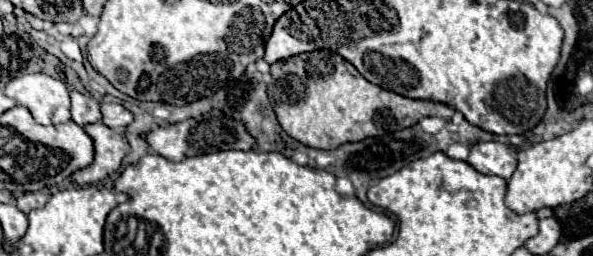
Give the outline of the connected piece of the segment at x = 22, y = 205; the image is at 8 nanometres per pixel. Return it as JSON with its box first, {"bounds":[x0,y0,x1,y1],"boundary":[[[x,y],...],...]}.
{"bounds":[17,192,39,214],"boundary":[[[29,192],[29,194],[23,194],[23,196],[19,196],[17,198],[17,208],[19,210],[23,210],[25,214],[29,214],[33,208],[37,208],[39,204],[37,204],[37,198],[35,198],[35,194],[33,192]]]}

